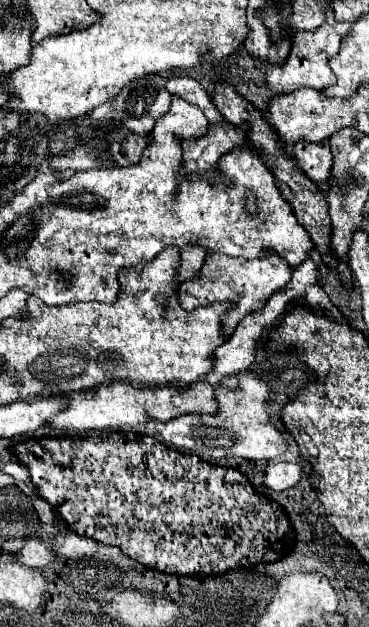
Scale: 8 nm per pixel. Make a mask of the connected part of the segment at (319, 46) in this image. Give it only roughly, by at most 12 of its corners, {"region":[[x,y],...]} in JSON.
{"region":[[329,23],[295,33],[287,63],[265,67],[273,93],[333,85],[341,35]]}

